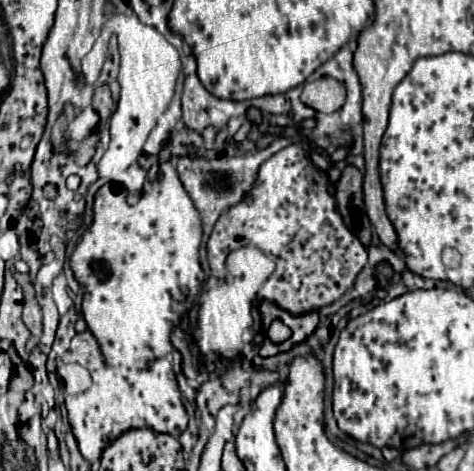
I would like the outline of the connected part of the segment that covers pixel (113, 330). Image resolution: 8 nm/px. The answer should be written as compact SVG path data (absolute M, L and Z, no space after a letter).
M161 149L159 153L159 181L155 181L151 185L151 189L147 193L143 193L133 205L127 205L127 193L123 193L121 187L115 187L115 183L107 183L103 185L97 195L95 195L95 203L93 203L93 211L95 211L95 219L93 219L93 225L83 233L81 241L77 243L73 255L71 255L71 269L77 277L77 281L83 285L83 317L87 321L87 327L91 329L91 333L95 335L95 339L99 341L99 347L101 347L101 353L105 357L105 361L115 367L115 369L145 369L151 361L167 355L169 351L173 351L173 345L169 341L169 335L171 335L171 329L173 329L173 323L179 321L179 317L191 309L195 305L195 301L199 299L199 293L201 293L201 285L205 281L205 275L203 275L203 269L199 265L199 245L201 245L201 237L203 237L203 229L201 229L201 219L199 219L199 213L191 201L191 197L187 195L187 191L183 189L181 181L179 181L179 175L177 175L177 169L173 165L173 153L171 149Z

